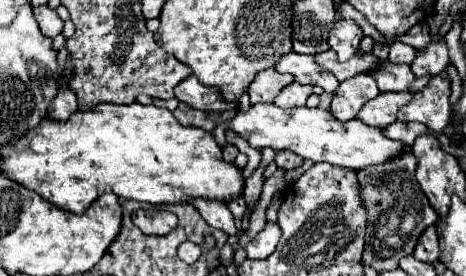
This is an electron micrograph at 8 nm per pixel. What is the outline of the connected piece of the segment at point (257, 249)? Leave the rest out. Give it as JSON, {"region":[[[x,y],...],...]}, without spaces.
{"region":[[[267,223],[265,229],[261,233],[257,233],[257,237],[253,241],[249,241],[245,245],[247,257],[249,259],[265,259],[273,253],[273,249],[277,247],[281,237],[281,229],[277,223]]]}

